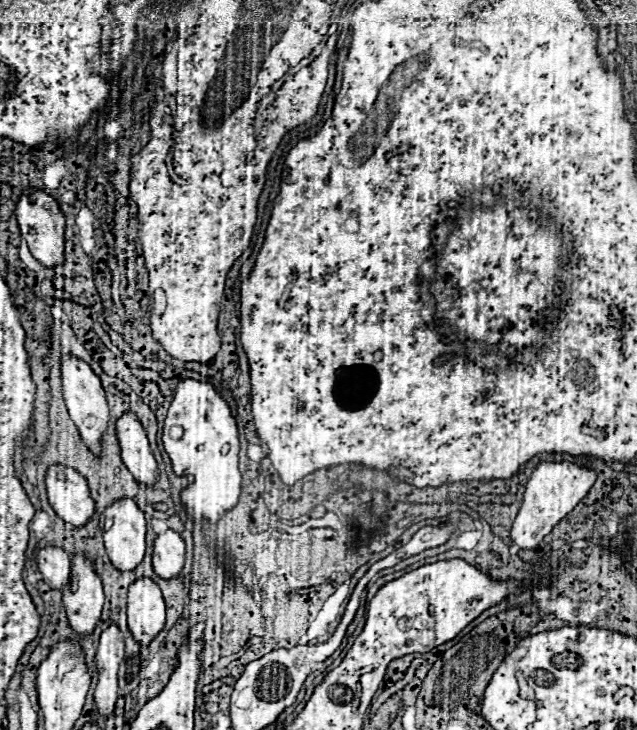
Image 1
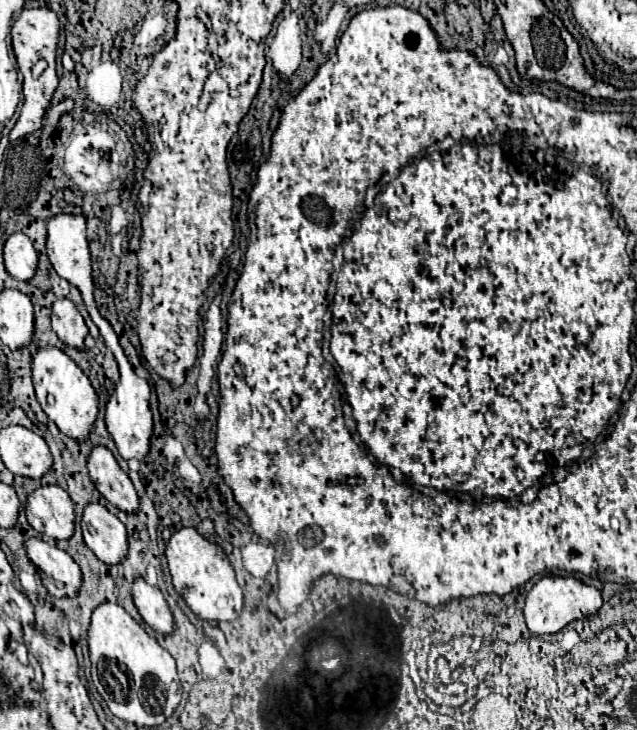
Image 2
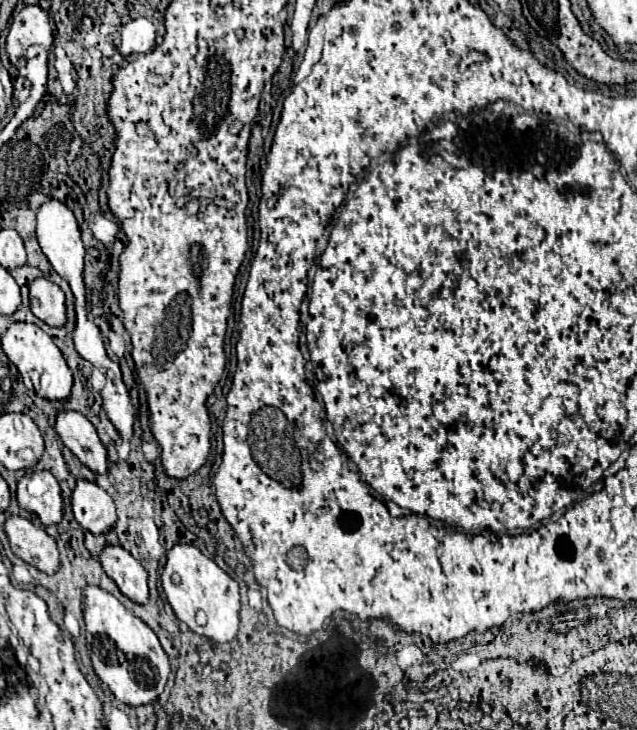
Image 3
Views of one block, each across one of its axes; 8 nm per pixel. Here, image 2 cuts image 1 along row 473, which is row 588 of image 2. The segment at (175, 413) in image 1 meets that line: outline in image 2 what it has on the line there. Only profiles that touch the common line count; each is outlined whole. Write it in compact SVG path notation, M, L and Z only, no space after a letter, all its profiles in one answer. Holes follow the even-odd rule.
M182 528L172 534L166 544L168 568L172 574L172 584L182 596L186 606L202 620L232 622L242 614L244 600L242 590L236 582L230 562L218 554L218 546L202 538L194 528Z

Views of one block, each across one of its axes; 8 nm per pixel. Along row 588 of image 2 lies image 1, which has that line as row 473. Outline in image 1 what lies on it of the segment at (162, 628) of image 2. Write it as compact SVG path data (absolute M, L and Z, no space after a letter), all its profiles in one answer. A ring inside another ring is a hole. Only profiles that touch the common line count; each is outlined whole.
M124 414L116 422L116 432L122 448L122 460L128 466L130 474L142 486L154 486L158 482L160 470L148 446L148 438L142 424L136 420L134 414Z

